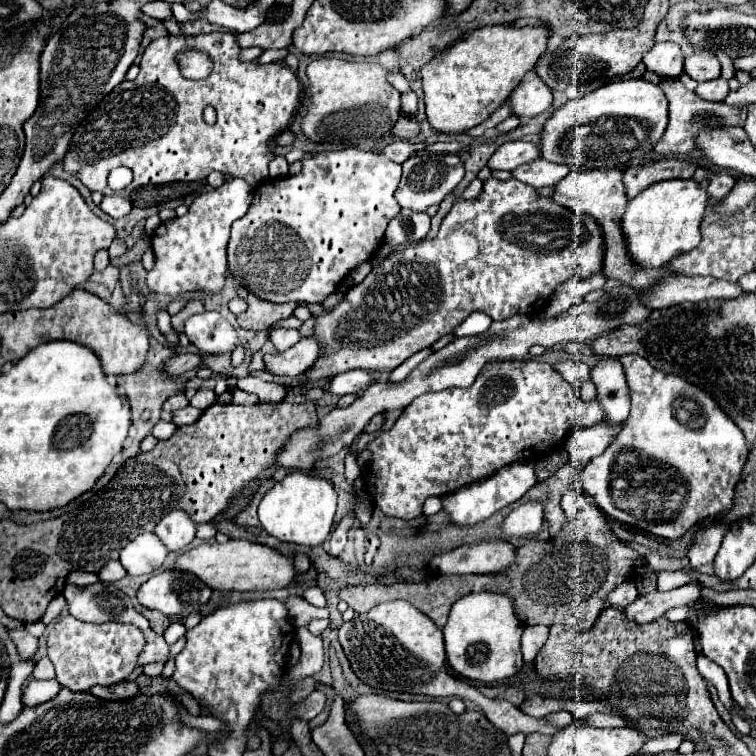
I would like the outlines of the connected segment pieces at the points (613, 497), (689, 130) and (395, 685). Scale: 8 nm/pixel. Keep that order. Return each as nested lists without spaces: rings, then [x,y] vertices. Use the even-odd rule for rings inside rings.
[[[621,356],[619,362],[625,368],[629,384],[631,414],[615,442],[579,472],[577,484],[593,496],[607,518],[619,520],[653,536],[677,540],[697,522],[733,508],[735,486],[741,480],[749,448],[743,432],[733,424],[733,420],[729,420],[729,416],[725,416],[705,392],[693,388],[693,384],[685,384],[685,380],[677,376],[655,370],[641,356]]]
[[[663,78],[659,82],[659,86],[661,86],[661,90],[665,92],[665,96],[669,100],[669,126],[665,130],[665,136],[657,142],[657,148],[653,148],[661,156],[669,156],[669,154],[687,156],[687,154],[695,152],[697,150],[697,136],[701,132],[715,130],[717,126],[719,128],[731,128],[731,126],[743,128],[745,126],[747,106],[733,108],[733,106],[729,106],[725,102],[707,102],[707,100],[701,100],[695,92],[687,90],[677,78],[673,78],[673,80]]]
[[[385,602],[377,604],[365,614],[357,614],[353,620],[339,628],[339,642],[351,662],[353,672],[369,686],[389,692],[411,692],[427,696],[459,696],[469,698],[485,710],[487,720],[503,732],[507,738],[513,734],[535,732],[531,716],[521,712],[507,700],[489,700],[475,686],[451,676],[445,664],[443,632],[409,602]]]

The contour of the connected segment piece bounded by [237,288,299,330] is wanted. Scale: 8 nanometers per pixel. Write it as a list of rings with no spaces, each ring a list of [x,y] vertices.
[[[239,288],[239,296],[247,302],[247,310],[243,314],[237,314],[237,324],[245,330],[265,330],[273,322],[293,316],[295,308],[299,306],[299,304],[273,304],[253,296],[245,288]]]

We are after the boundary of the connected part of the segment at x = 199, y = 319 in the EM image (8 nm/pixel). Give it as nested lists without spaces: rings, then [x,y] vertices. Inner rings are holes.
[[[201,312],[185,320],[185,336],[203,354],[233,354],[239,346],[251,358],[247,344],[241,344],[237,330],[219,312]]]

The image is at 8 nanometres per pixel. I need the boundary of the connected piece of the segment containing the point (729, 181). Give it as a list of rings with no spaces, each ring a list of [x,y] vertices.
[[[697,168],[692,179],[697,182],[708,180],[707,192],[713,200],[723,200],[737,182],[737,178],[731,172],[725,172],[725,170],[710,172],[703,168]]]

